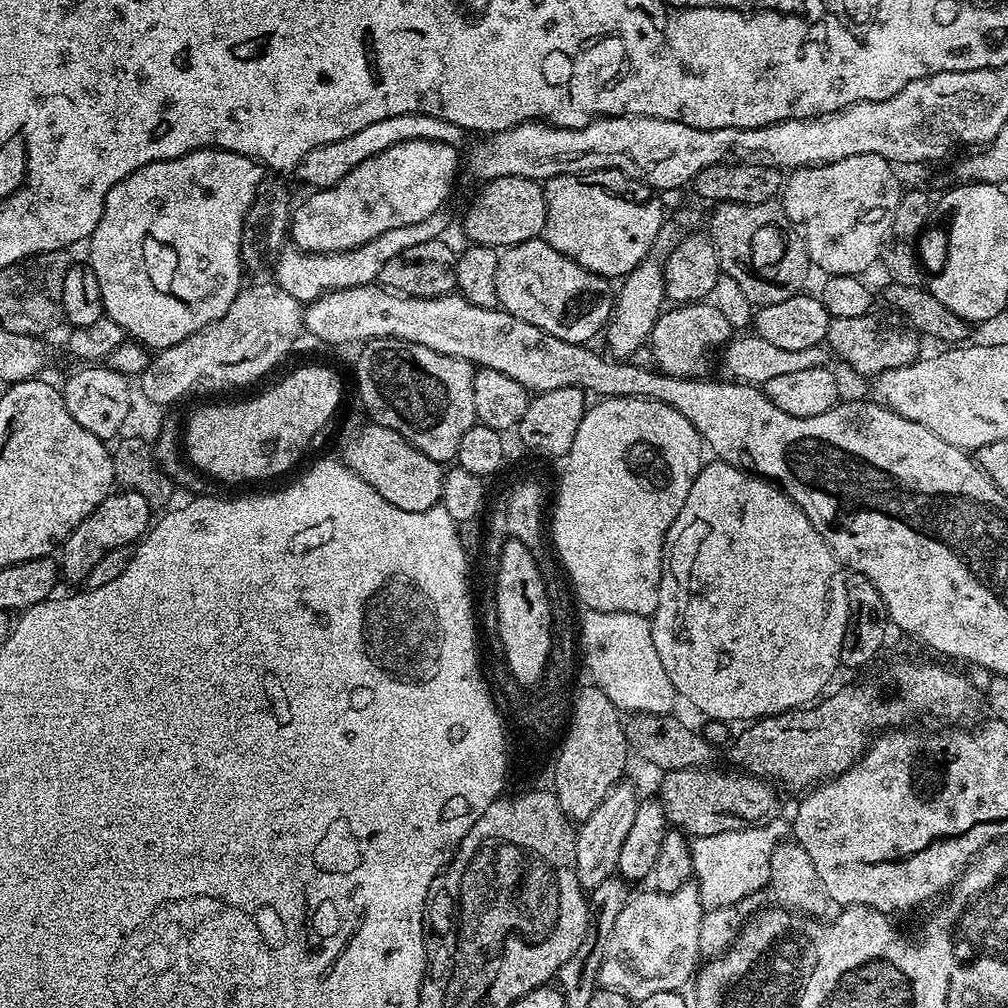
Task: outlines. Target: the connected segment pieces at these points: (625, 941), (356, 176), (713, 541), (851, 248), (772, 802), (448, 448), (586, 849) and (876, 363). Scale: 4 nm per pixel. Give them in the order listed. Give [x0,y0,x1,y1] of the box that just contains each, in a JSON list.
[[597,882,706,1002],[288,139,458,252],[651,463,848,722],[782,154,902,276],[658,766,781,838],[356,340,478,464],[576,783,638,890],[827,314,921,378]]

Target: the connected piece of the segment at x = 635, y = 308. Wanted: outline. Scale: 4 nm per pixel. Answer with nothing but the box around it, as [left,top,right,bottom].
[606,210,697,358]

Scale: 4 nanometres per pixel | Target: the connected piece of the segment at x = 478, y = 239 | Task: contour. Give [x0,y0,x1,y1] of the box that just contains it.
[464,176,546,250]

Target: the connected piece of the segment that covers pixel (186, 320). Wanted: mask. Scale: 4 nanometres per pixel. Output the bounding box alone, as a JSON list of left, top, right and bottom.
[86,148,265,350]

